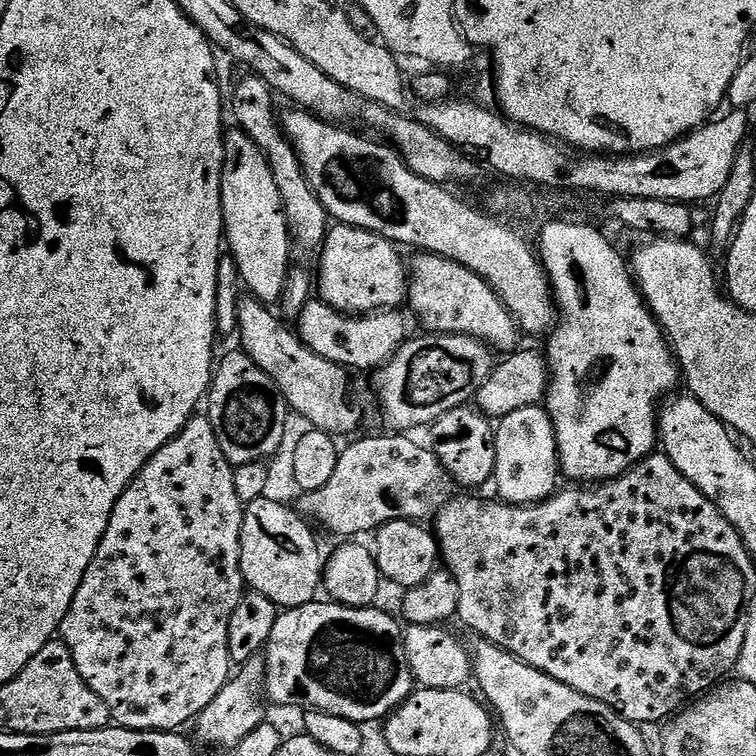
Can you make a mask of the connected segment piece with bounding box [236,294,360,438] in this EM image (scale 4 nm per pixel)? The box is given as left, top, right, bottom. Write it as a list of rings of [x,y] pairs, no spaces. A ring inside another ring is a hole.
[[[251,294],[245,295],[239,301],[236,309],[239,347],[280,387],[280,393],[283,394],[289,409],[308,418],[315,431],[326,432],[333,438],[341,438],[340,436],[348,435],[348,437],[351,437],[353,435],[351,432],[360,424],[360,412],[348,401],[349,369],[343,368],[340,364],[330,362],[318,354],[314,354],[314,350],[310,350],[305,346],[301,342],[299,335],[273,309],[272,313],[268,308],[271,307],[267,303],[257,300]]]

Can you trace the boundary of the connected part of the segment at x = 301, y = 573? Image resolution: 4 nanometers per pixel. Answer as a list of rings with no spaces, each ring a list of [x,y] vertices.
[[[263,499],[250,502],[244,509],[242,534],[240,535],[240,561],[244,583],[258,594],[266,594],[270,602],[274,602],[281,610],[301,608],[317,599],[316,591],[322,588],[322,556],[320,560],[320,544],[311,532],[309,521],[299,511],[286,504],[270,502]]]

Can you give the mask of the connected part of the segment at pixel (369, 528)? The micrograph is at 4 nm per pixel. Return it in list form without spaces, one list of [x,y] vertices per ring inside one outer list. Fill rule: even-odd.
[[[388,434],[392,436],[364,436],[361,440],[353,439],[347,449],[346,447],[341,451],[338,458],[338,466],[334,470],[334,478],[330,478],[330,482],[326,482],[326,486],[322,486],[322,490],[314,490],[313,492],[303,493],[298,501],[298,508],[301,513],[309,521],[321,524],[324,528],[329,528],[336,536],[344,536],[340,538],[356,538],[359,532],[368,532],[368,534],[375,533],[377,528],[384,524],[389,524],[395,520],[415,520],[417,522],[428,522],[435,517],[436,513],[448,503],[450,493],[448,493],[448,484],[450,485],[450,477],[445,468],[440,464],[440,460],[436,457],[435,451],[431,447],[423,448],[416,440],[411,440],[413,437],[408,434]]]

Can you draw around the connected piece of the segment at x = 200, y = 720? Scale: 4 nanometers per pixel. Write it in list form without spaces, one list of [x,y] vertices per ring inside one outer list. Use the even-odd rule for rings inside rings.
[[[263,655],[250,658],[245,664],[239,665],[228,684],[222,686],[218,698],[214,698],[214,702],[210,702],[210,706],[206,706],[206,710],[202,710],[196,717],[194,729],[196,728],[197,737],[195,736],[195,739],[197,741],[200,739],[202,743],[209,744],[212,748],[236,749],[242,742],[242,738],[246,738],[246,734],[250,734],[250,730],[265,723],[264,680],[266,677],[268,677],[268,662]]]

